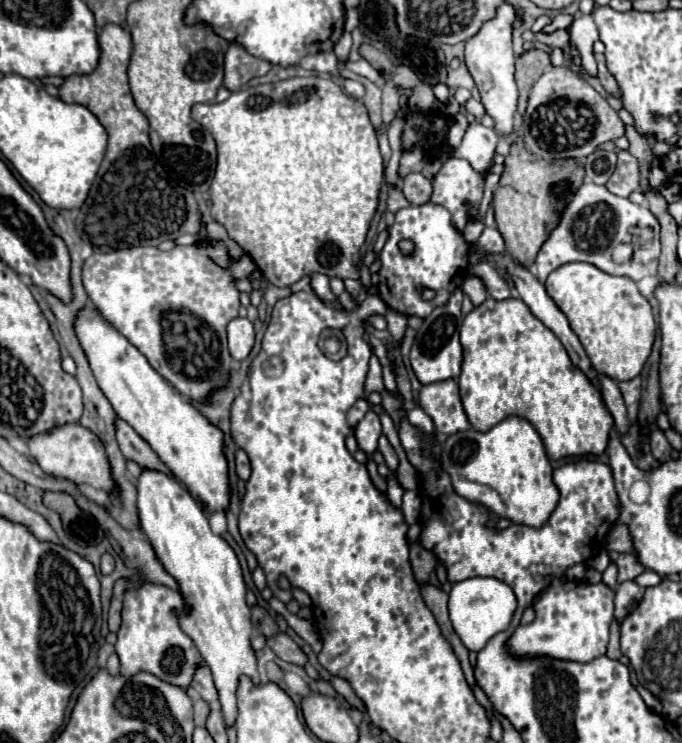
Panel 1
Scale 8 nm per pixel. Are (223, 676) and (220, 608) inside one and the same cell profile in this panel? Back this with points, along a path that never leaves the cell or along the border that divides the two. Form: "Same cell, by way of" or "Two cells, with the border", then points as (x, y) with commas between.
Same cell, by way of (215, 642)

